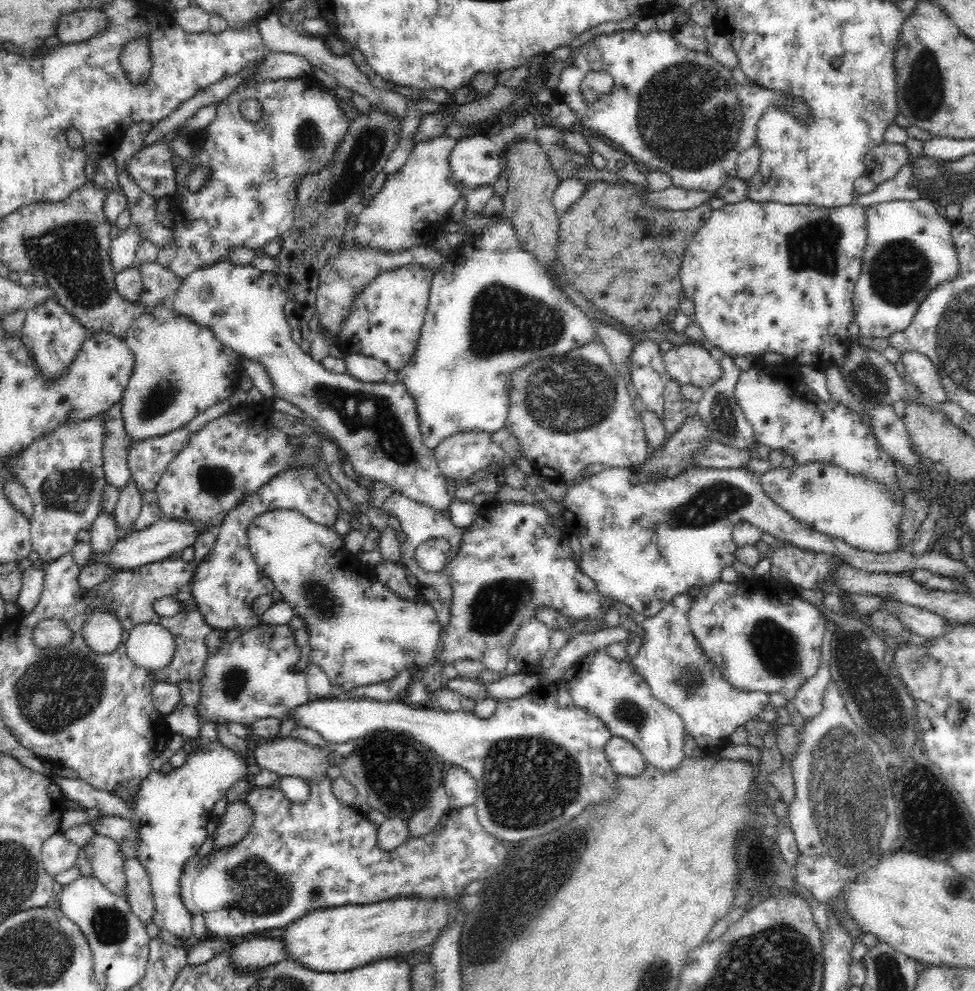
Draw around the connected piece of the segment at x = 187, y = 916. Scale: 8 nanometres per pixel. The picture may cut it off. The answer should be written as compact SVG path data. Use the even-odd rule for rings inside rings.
M210 744L210 748L196 749L181 767L177 769L173 768L167 774L158 771L148 773L146 778L141 780L134 800L134 806L130 808L127 808L124 801L119 800L116 796L110 794L110 792L97 790L82 780L70 780L70 778L57 775L53 779L55 784L60 788L64 798L79 802L79 806L82 806L84 809L96 808L104 816L127 818L132 823L132 826L138 830L140 846L137 858L139 858L142 866L145 866L147 870L149 880L151 881L152 898L154 899L154 914L151 920L153 920L159 929L164 929L188 941L191 941L193 936L192 914L186 910L182 899L180 899L180 883L178 883L178 880L182 876L182 866L184 866L184 862L188 858L196 855L200 846L204 844L204 840L208 836L206 826L208 826L208 823L214 817L212 814L214 805L218 800L226 797L228 790L236 782L240 782L240 780L252 782L256 772L256 766L254 766L255 770L253 772L248 770L248 764L244 762L244 758L240 756L239 751L228 748L228 754L206 754L212 748L218 750L218 744Z

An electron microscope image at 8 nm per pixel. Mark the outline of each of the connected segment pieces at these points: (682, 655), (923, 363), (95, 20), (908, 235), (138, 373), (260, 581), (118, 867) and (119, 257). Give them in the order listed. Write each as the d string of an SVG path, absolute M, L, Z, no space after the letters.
M689 593L677 594L658 614L646 618L642 624L645 638L640 654L633 659L632 667L642 675L652 694L683 721L685 734L694 739L704 754L712 754L731 744L730 734L736 728L744 727L748 721L760 720L768 708L769 694L761 691L740 692L724 681L720 669L704 654L690 630L688 613L691 611L693 600Z
M909 352L900 356L905 366L905 377L920 393L929 396L933 402L944 402L946 393L934 363L920 353Z
M80 9L70 14L58 14L56 36L61 43L77 43L103 30L106 18L99 9Z
M919 198L918 200L894 200L893 202L884 202L882 204L874 204L865 210L867 217L867 244L862 254L862 266L860 266L860 274L856 278L854 290L852 290L852 311L853 321L859 325L858 334L864 338L889 338L895 332L902 332L910 326L918 312L920 306L928 293L935 289L938 285L954 280L954 277L959 273L959 258L956 253L956 246L952 239L953 223L948 219L943 218L937 214L935 206L927 199Z
M158 304L152 314L139 316L122 337L135 356L131 378L121 397L121 415L125 431L131 440L159 437L188 424L206 409L230 398L243 374L240 355L226 348L208 328L196 325L184 316L177 316L170 305Z
M304 469L282 471L263 484L255 493L245 496L224 517L223 523L217 528L217 537L210 554L197 563L195 573L188 582L190 599L195 602L196 611L204 617L210 630L228 632L240 629L242 634L262 623L261 615L251 607L251 604L259 596L271 594L275 586L252 558L247 530L256 517L276 509L298 510L312 522L331 529L336 514L341 512L336 497L330 489L320 481L316 473Z
M97 834L83 849L90 861L93 875L112 894L127 902L127 876L123 865L125 858L116 842L110 837Z
M131 224L126 230L112 242L112 264L115 272L120 272L136 266L139 261L137 260L137 251L141 243L146 240L146 237L140 233L140 229Z

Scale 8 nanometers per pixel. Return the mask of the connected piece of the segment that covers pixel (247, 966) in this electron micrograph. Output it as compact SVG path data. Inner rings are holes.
M279 938L250 939L231 946L231 961L240 970L258 970L287 959L285 941Z

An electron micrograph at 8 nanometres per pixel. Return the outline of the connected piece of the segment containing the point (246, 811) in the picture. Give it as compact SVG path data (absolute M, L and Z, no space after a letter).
M244 800L230 803L219 817L213 835L212 852L224 851L228 844L238 842L250 830L253 823L253 808Z

